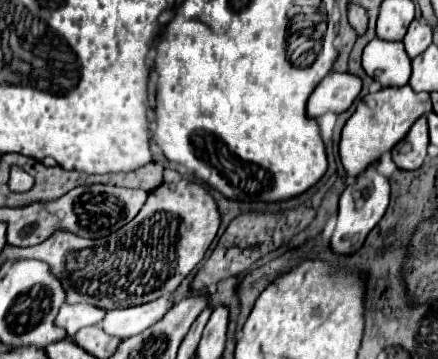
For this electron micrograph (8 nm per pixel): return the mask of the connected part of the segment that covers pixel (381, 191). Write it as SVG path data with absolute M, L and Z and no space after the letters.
M370 166L366 172L358 174L354 182L346 186L346 190L340 196L340 212L338 212L338 222L334 228L334 234L330 238L330 248L334 254L350 256L354 254L366 240L368 232L378 224L378 220L384 216L386 206L390 198L390 184L388 180Z

